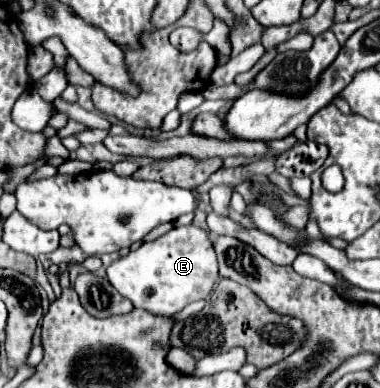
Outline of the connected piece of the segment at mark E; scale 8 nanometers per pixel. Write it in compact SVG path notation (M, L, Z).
M195 225L173 227L159 239L143 243L139 249L129 251L129 255L113 261L105 273L109 283L125 299L129 299L133 307L165 317L183 311L185 305L197 299L207 299L215 281L219 279L217 255L209 235Z

